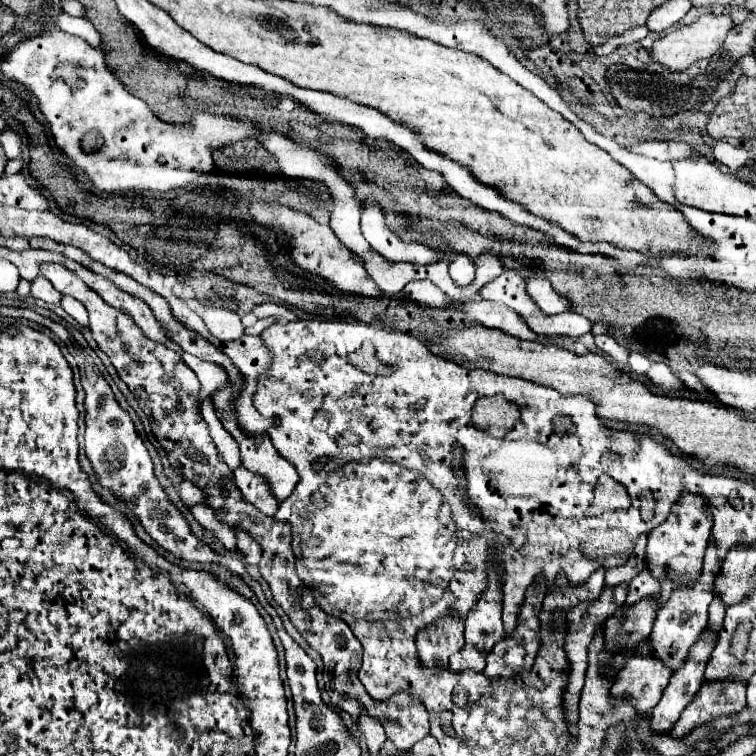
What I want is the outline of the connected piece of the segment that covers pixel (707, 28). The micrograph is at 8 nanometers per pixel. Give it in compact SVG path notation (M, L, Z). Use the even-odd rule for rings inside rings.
M703 14L701 18L697 18L697 22L693 22L689 26L683 26L679 30L675 28L665 38L655 40L655 46L653 46L653 52L651 52L653 60L665 64L671 72L685 70L693 62L697 62L701 58L711 58L713 54L717 54L731 28L733 28L733 20L731 20L729 14Z

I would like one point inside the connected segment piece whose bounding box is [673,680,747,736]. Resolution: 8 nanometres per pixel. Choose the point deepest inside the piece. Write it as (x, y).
(716, 697)

